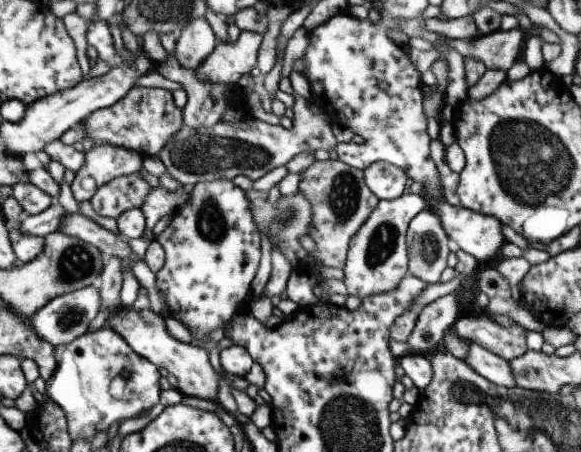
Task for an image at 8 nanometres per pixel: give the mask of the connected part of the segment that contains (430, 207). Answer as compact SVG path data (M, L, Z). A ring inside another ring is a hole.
M423 196L423 199L426 205L425 209L439 219L439 223L441 223L441 227L443 227L451 245L468 253L480 264L498 255L501 245L506 240L501 233L501 224L493 216L483 215L465 209L463 206L450 205L444 199L433 200L433 198L427 198L427 196Z

